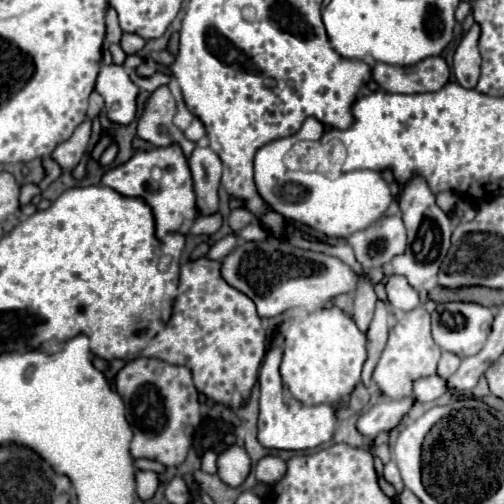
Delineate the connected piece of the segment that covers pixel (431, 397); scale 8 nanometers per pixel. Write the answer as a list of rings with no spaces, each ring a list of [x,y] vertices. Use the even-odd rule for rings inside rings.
[[[428,376],[414,382],[414,396],[418,402],[434,402],[448,392],[448,382],[442,376]]]

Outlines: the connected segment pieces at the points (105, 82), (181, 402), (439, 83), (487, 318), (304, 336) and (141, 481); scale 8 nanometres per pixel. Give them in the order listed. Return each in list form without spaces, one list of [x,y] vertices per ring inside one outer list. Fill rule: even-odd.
[[[110,64],[102,66],[98,78],[96,78],[96,92],[106,102],[106,112],[112,122],[128,124],[132,122],[136,114],[136,94],[138,86],[130,80],[130,76],[124,72],[122,66]],[[118,104],[118,108],[112,108]]]
[[[136,356],[116,374],[114,386],[126,404],[126,420],[134,432],[130,444],[132,458],[150,458],[164,466],[182,464],[202,423],[199,394],[190,370],[156,358]]]
[[[430,56],[428,60],[420,60],[420,64],[412,64],[412,68],[396,68],[392,64],[376,62],[372,72],[374,80],[384,90],[400,94],[436,92],[450,80],[450,68],[442,56]]]
[[[448,302],[448,304],[438,304],[436,310],[432,312],[432,338],[434,342],[448,352],[456,352],[458,356],[474,356],[482,350],[490,324],[494,320],[494,310],[480,306],[480,304],[470,304],[470,302]]]
[[[324,308],[310,316],[290,320],[284,326],[282,336],[284,336],[284,358],[280,364],[280,374],[296,400],[304,404],[338,404],[360,382],[362,364],[366,360],[366,346],[364,346],[366,332],[360,332],[354,320],[340,308]]]
[[[136,470],[136,494],[140,500],[150,500],[158,490],[158,476],[156,472],[142,472]]]

